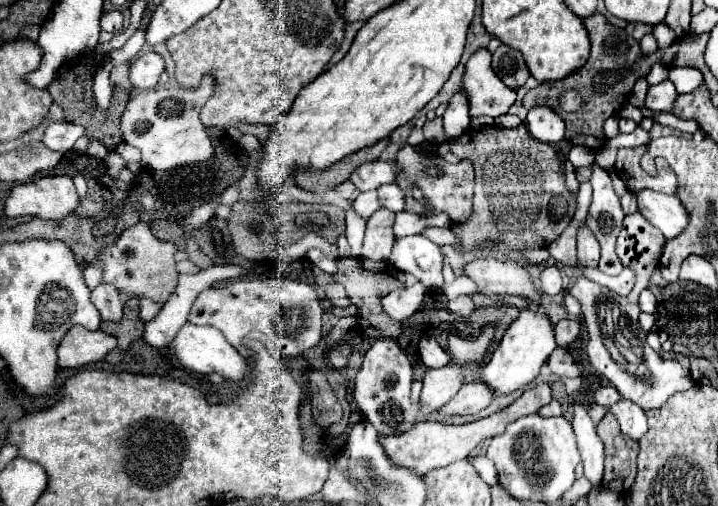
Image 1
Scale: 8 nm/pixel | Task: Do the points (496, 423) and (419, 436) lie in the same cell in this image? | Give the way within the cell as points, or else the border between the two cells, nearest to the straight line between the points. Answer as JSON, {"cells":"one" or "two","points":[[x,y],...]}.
{"cells":"one","points":[[429,433]]}

